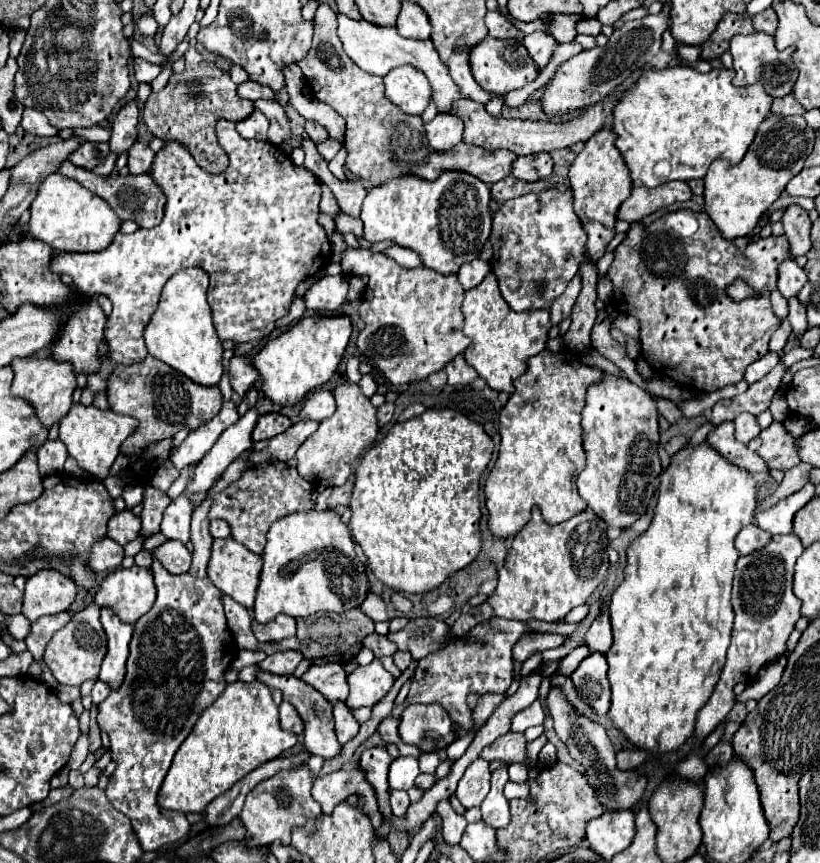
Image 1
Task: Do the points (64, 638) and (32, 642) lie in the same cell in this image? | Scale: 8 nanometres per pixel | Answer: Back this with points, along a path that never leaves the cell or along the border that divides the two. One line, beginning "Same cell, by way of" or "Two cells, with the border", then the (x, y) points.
Two cells, with the border (42, 662), (43, 649), (45, 649), (45, 645), (52, 639), (52, 636), (58, 630), (60, 630), (60, 628), (63, 628), (71, 620), (73, 614)

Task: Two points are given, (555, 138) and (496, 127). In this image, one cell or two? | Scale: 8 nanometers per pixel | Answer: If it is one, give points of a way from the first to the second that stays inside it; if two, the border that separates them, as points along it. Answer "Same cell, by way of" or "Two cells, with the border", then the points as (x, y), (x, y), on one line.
Same cell, by way of (526, 136)

